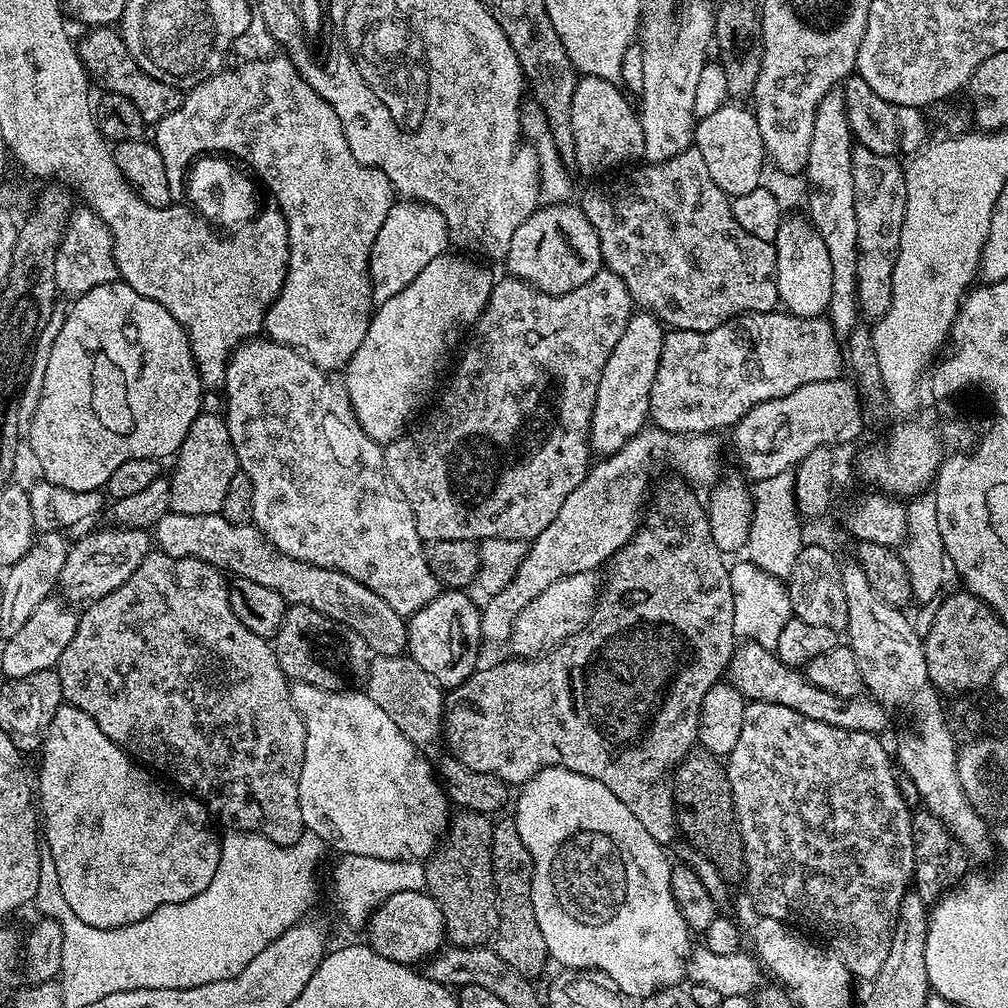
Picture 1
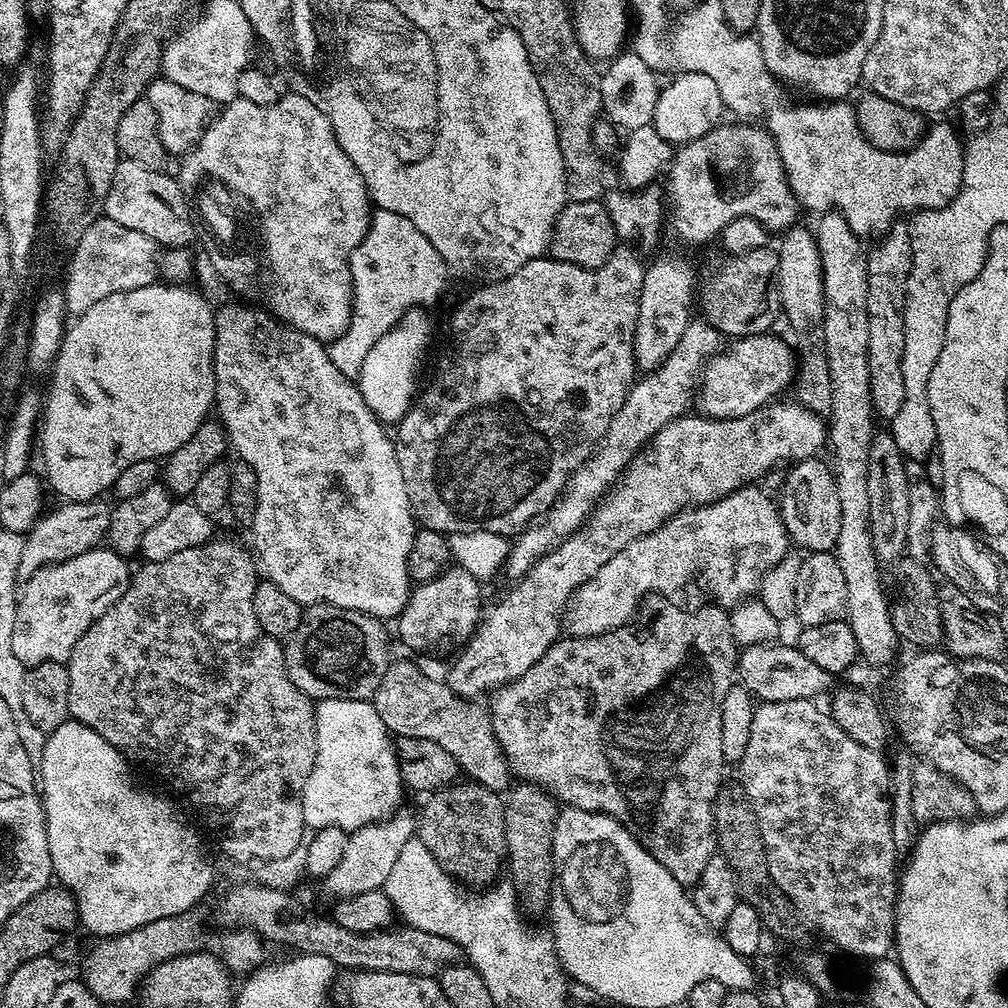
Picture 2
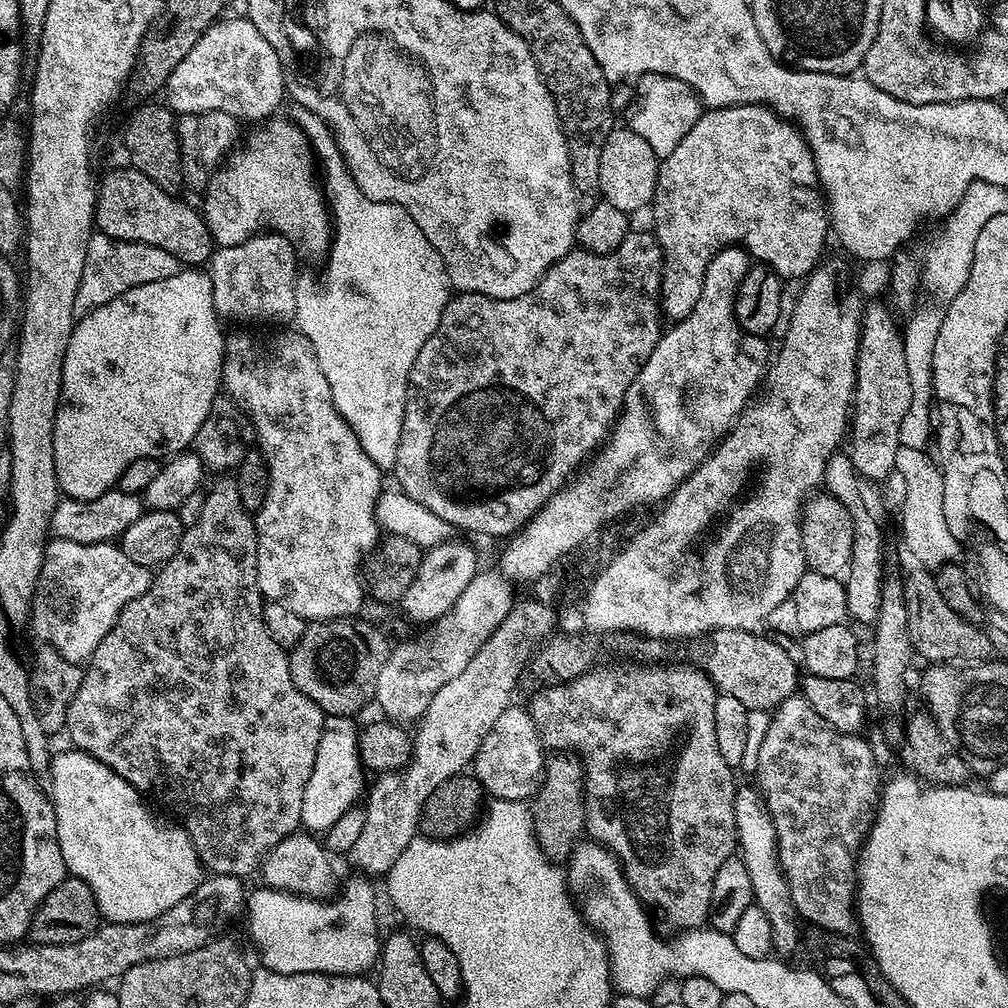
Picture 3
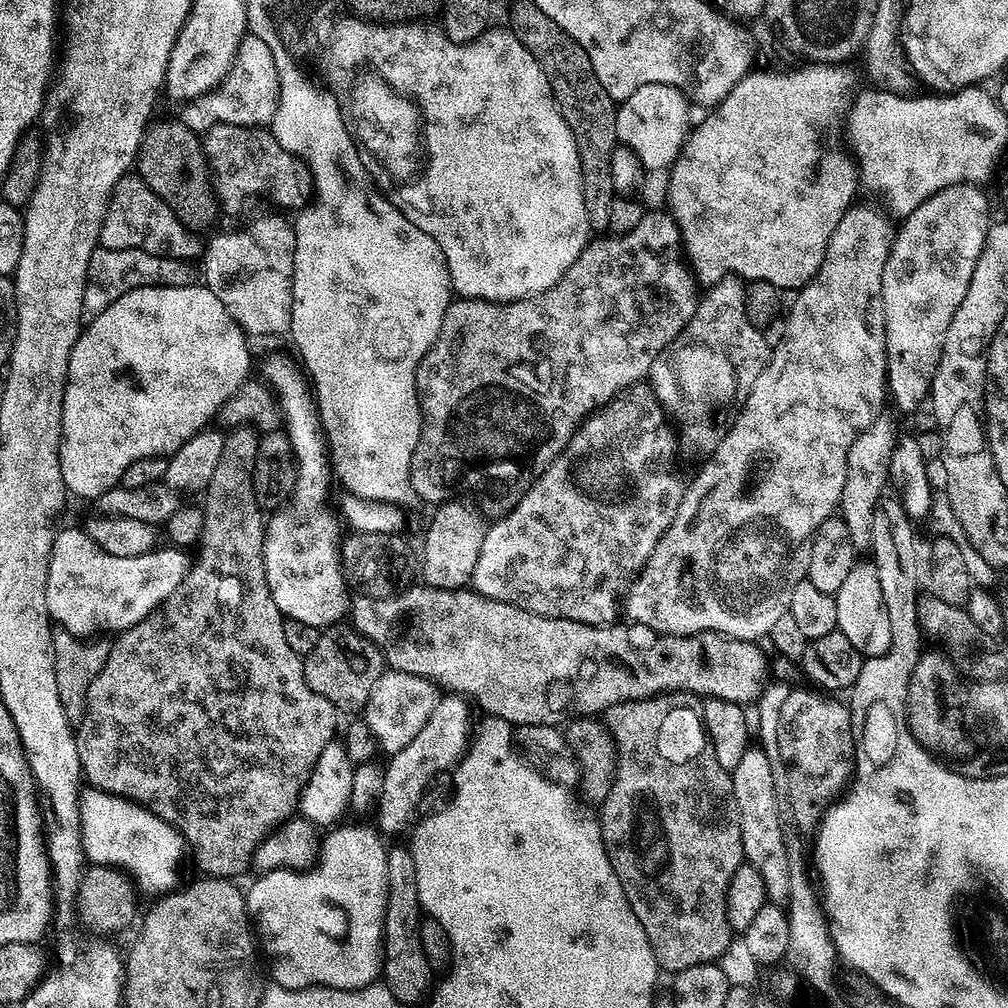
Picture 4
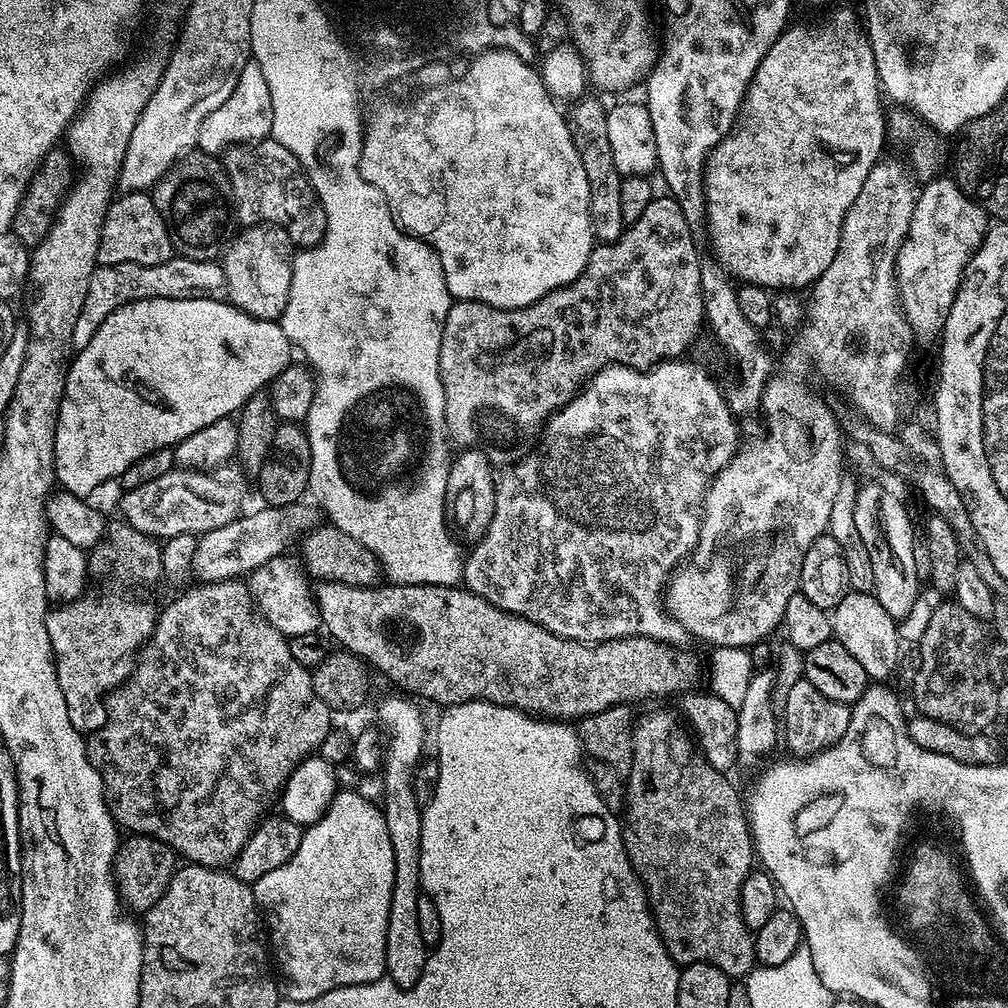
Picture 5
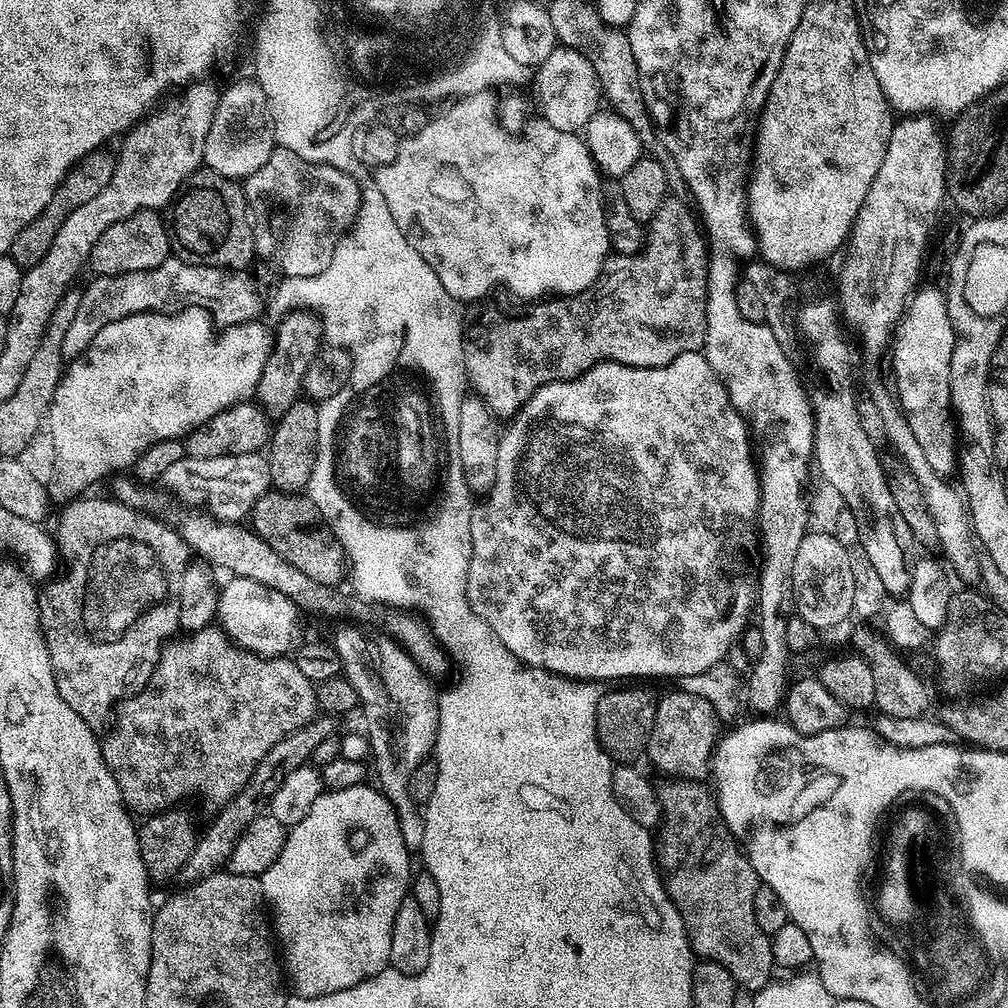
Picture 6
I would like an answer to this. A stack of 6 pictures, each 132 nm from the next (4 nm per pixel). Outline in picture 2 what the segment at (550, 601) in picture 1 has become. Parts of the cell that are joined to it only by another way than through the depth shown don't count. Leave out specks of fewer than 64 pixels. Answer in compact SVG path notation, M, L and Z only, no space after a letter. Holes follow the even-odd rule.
M745 486L738 492L732 492L713 504L693 506L672 516L661 528L630 542L594 578L590 578L572 594L567 609L562 617L563 627L569 637L601 636L603 632L613 632L615 628L625 627L628 620L636 612L640 599L647 592L676 592L687 580L697 576L700 584L713 596L715 603L724 610L732 610L736 605L745 603L748 596L757 591L760 581L772 569L775 569L780 559L790 549L788 531L780 520L779 507L764 492L759 492L756 486Z

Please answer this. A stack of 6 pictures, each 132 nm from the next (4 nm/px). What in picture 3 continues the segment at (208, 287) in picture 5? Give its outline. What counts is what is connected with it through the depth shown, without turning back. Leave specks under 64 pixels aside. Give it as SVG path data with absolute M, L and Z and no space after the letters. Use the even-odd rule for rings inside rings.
M99 230L93 231L86 246L82 282L78 282L78 294L74 298L74 314L78 318L82 317L98 306L110 302L110 298L126 294L126 290L134 286L146 286L146 282L162 282L162 278L178 274L181 267L180 260L174 258L174 254L166 254L166 250L158 250L158 246L110 238Z

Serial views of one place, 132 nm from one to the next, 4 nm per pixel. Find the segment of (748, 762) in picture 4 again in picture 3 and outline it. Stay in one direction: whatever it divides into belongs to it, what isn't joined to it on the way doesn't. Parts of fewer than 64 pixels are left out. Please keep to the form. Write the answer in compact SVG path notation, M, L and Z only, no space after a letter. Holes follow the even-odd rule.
M739 785L735 794L735 826L740 857L749 871L754 902L765 911L773 931L773 955L777 959L790 960L800 940L799 912L790 896L789 882L777 857L777 831L765 806L763 795L753 786Z

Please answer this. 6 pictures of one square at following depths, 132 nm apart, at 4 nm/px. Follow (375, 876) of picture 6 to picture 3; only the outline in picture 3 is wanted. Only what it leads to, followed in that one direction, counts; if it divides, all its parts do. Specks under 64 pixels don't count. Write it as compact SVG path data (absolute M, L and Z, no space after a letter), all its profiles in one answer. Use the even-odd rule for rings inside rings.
M355 874L348 881L343 881L342 887L337 895L323 900L313 900L311 896L296 896L292 892L283 892L278 888L260 886L256 893L249 895L246 900L246 917L248 916L248 932L252 935L252 944L256 947L256 952L260 955L259 963L271 972L278 974L298 974L299 972L321 972L327 976L358 976L368 974L368 971L377 967L382 956L382 935L380 928L376 925L376 888L371 879L364 874Z

